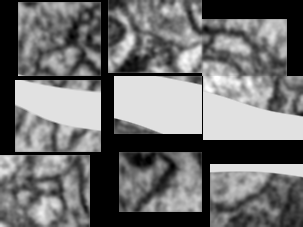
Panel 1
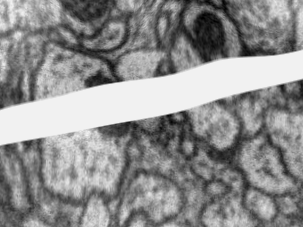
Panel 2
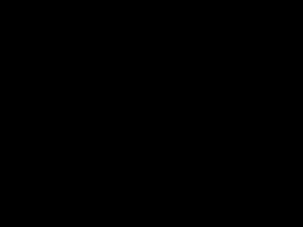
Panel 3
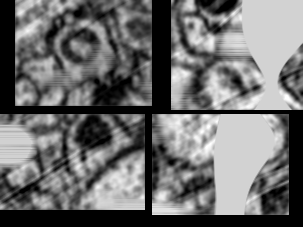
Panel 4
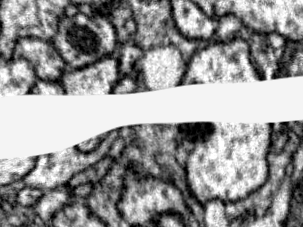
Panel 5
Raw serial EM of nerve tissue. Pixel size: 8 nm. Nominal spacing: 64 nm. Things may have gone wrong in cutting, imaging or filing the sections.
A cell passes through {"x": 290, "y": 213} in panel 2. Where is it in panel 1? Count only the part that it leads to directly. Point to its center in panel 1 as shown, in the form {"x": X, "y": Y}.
{"x": 24, "y": 196}

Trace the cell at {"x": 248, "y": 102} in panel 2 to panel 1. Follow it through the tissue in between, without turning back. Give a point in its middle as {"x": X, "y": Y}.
{"x": 63, "y": 61}

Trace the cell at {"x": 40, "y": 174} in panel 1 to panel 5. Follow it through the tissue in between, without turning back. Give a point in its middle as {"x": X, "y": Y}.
{"x": 82, "y": 88}

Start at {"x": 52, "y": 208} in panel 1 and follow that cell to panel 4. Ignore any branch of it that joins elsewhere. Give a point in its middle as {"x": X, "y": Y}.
{"x": 24, "y": 172}

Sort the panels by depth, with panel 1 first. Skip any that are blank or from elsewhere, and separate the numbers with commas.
1, 4, 5, 2

